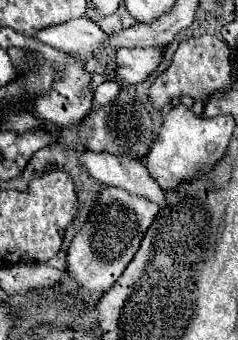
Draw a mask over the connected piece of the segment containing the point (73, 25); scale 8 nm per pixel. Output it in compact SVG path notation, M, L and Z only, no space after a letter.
M87 16L43 28L35 34L35 38L57 50L63 50L69 54L77 52L79 56L85 56L85 60L93 58L105 64L109 72L115 72L115 50L111 46L109 50L99 50L101 44L107 42L107 34Z

